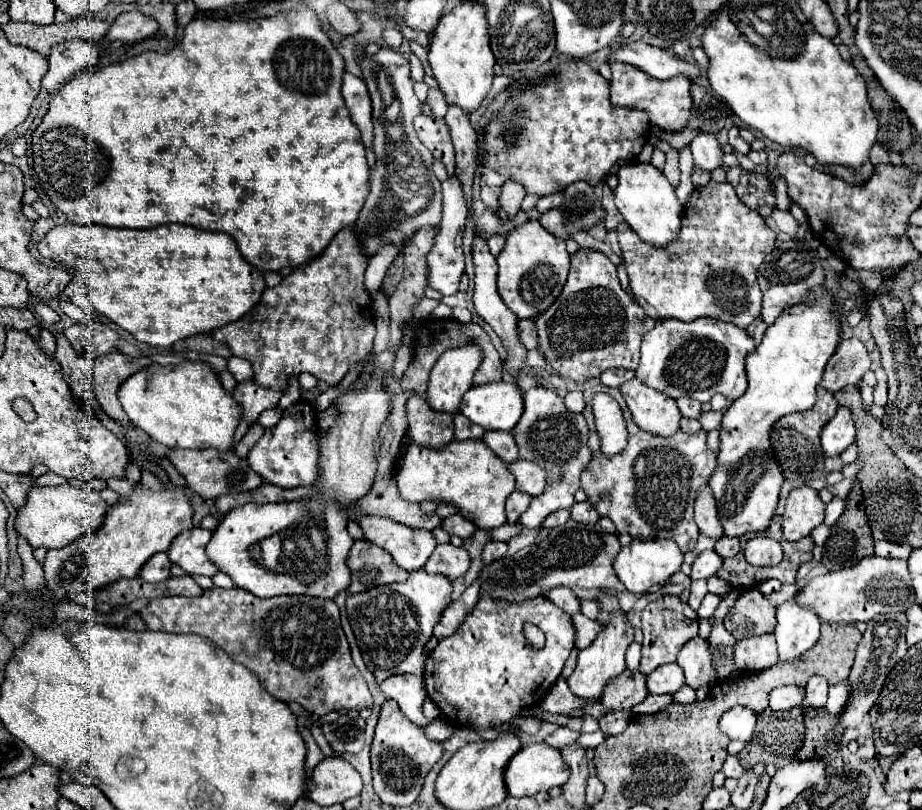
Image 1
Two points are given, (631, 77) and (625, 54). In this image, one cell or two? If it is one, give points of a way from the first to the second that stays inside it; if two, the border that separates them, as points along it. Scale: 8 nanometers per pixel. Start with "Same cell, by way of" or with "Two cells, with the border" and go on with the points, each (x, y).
Two cells, with the border (611, 65), (614, 63), (630, 64), (659, 80), (668, 80), (669, 78), (683, 75), (690, 81)

